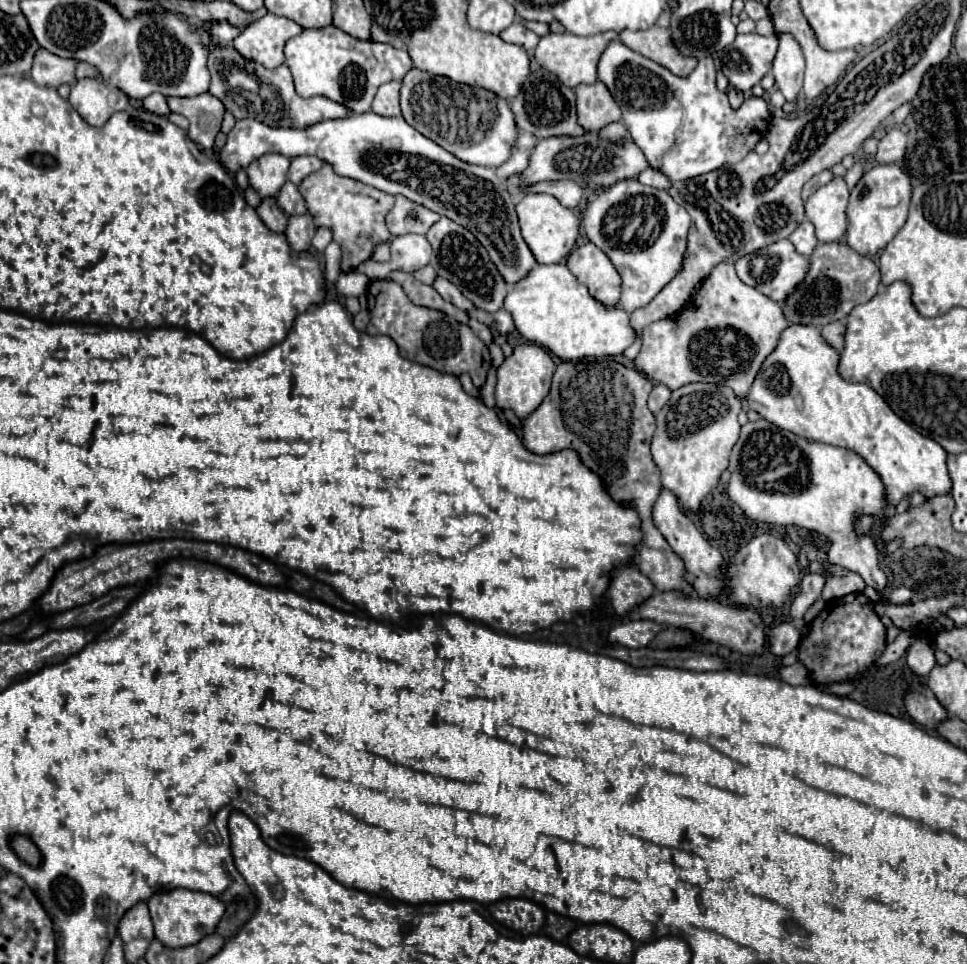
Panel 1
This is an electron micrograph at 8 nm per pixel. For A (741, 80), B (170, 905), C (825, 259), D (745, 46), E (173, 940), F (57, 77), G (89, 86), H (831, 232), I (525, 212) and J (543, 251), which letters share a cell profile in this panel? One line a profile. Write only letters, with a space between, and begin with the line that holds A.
A D
B E
C
F
G
H
I J

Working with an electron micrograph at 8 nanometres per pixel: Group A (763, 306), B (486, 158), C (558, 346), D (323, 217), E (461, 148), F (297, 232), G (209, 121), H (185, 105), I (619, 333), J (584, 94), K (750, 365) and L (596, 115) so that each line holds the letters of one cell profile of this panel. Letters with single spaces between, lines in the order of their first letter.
A K
B E
C I
D
F
G H
J L

